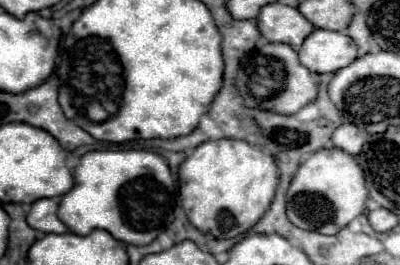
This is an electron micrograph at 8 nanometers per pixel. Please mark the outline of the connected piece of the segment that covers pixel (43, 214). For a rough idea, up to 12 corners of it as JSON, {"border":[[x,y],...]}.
{"border":[[41,198],[31,204],[27,224],[41,232],[63,234],[59,202]]}

